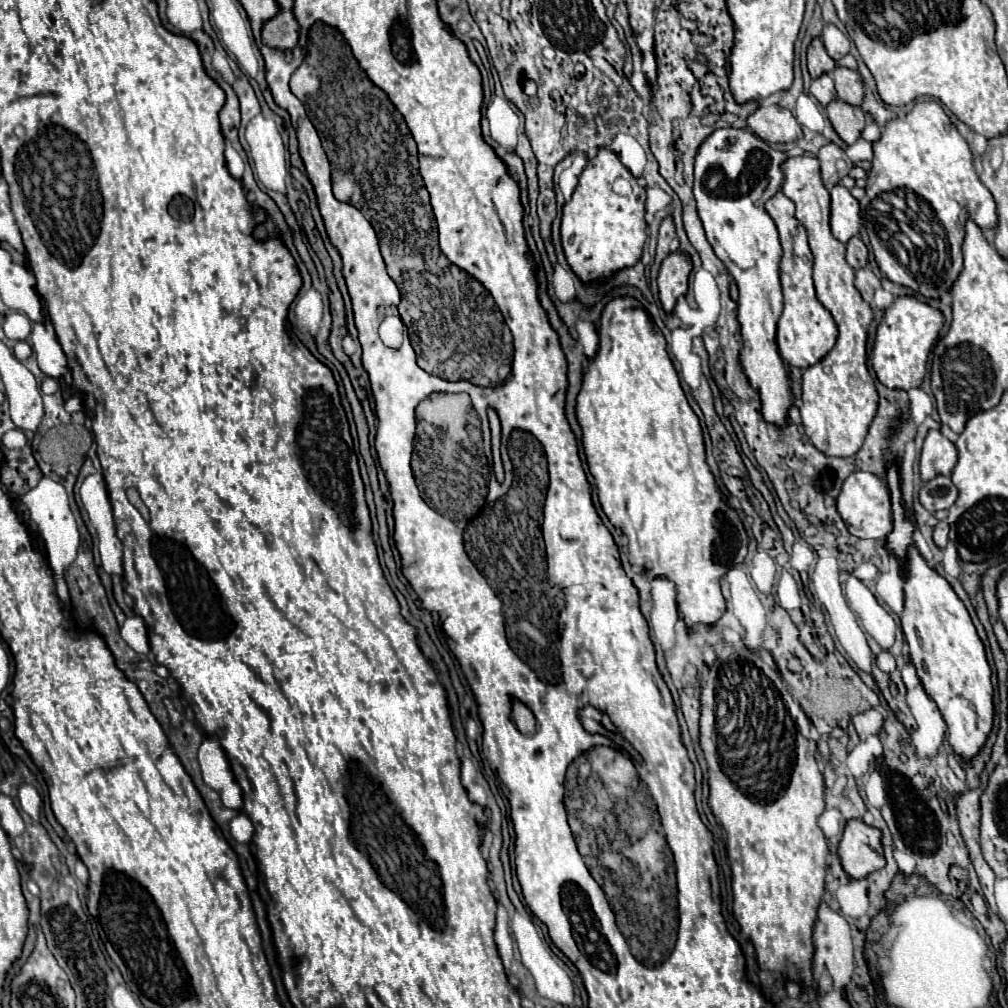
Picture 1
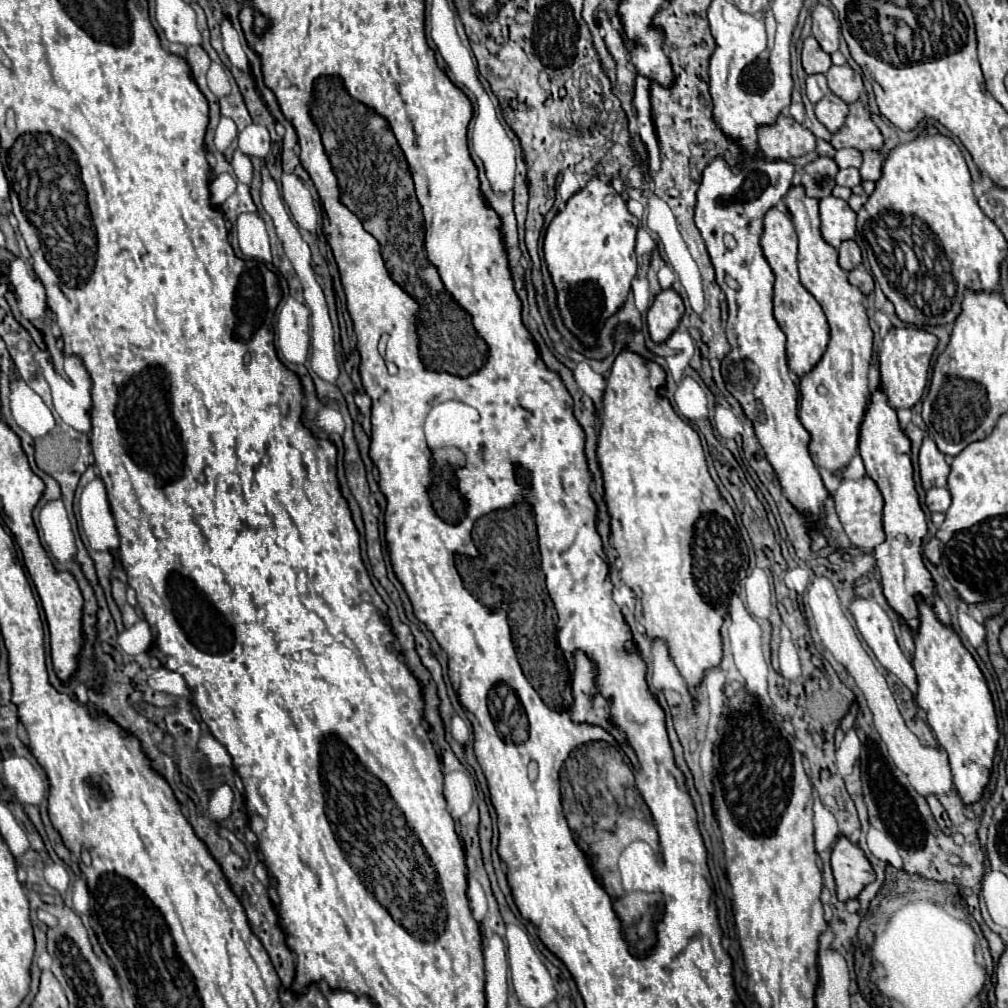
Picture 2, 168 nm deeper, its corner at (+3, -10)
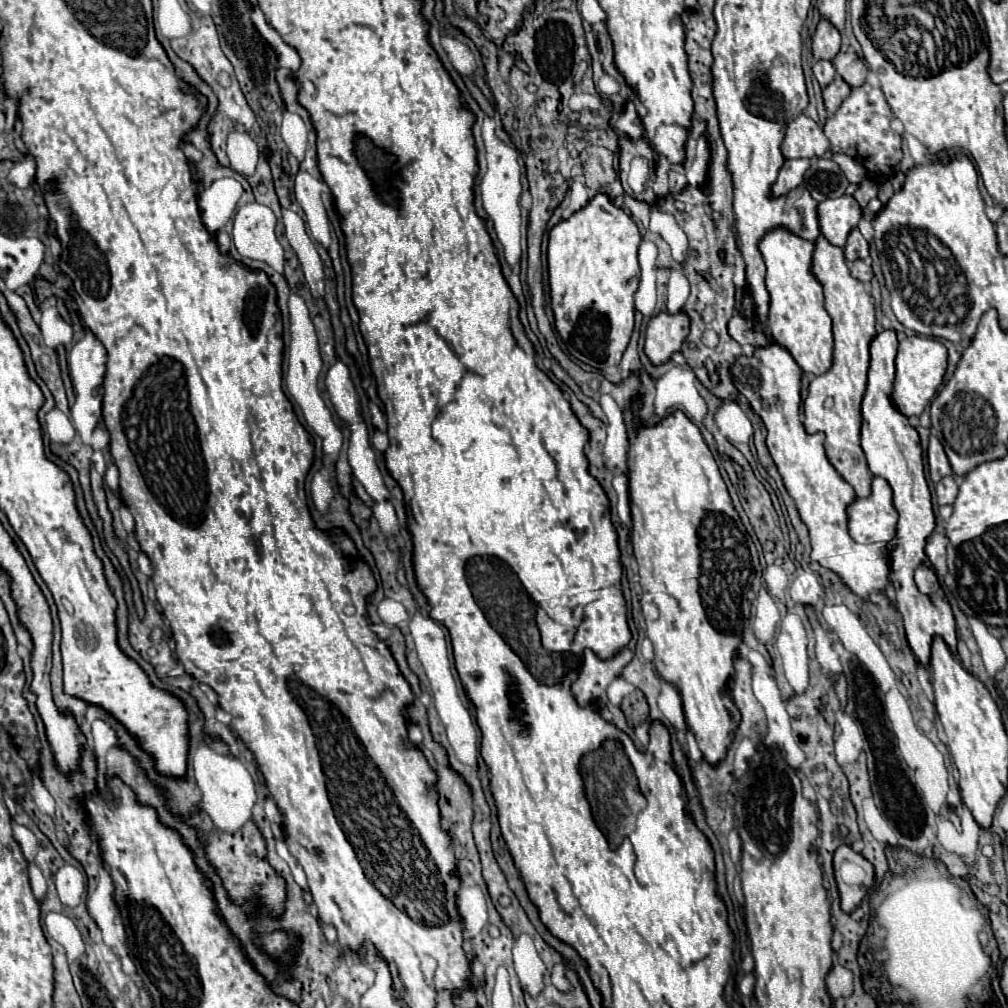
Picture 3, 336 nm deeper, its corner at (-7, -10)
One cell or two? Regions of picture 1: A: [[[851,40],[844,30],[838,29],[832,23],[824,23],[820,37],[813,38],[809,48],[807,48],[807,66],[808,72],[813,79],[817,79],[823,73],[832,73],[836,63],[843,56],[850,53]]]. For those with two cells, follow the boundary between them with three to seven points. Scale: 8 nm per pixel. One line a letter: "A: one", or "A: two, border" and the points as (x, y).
A: two, border (820, 37), (826, 52), (836, 62)

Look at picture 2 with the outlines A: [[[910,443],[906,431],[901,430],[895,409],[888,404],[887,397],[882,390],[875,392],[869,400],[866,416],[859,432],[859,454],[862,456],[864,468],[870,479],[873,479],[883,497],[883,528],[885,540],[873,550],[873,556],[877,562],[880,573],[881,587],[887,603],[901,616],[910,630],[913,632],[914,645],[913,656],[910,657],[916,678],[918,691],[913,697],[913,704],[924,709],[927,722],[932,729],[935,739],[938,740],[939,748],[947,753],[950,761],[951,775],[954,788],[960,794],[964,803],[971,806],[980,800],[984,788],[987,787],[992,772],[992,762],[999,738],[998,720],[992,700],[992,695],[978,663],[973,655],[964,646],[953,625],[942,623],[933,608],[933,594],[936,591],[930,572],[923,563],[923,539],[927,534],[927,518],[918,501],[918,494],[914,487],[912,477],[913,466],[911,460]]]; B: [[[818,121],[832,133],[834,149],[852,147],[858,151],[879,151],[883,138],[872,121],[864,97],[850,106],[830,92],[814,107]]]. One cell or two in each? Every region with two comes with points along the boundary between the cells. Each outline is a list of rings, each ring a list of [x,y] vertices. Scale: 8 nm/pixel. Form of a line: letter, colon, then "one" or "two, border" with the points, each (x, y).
A: two, border (932, 606), (919, 594), (914, 597), (918, 623), (917, 629), (913, 632)
B: two, border (849, 106), (845, 121), (832, 134)

